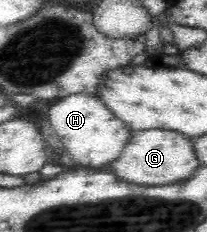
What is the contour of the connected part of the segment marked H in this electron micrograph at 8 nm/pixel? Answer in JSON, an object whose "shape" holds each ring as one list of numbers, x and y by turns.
{"shape":[[69,94,58,99,50,106,47,120,60,138,65,152,74,160,75,166,107,167,121,153,122,146,132,133,129,126,116,118,96,94]]}

